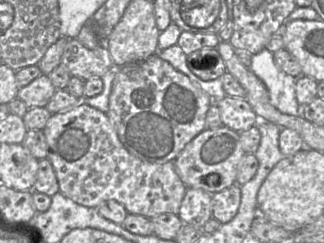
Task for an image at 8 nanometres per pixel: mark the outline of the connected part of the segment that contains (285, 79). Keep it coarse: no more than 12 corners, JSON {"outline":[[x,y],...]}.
{"outline":[[271,51],[249,68],[265,84],[272,106],[301,115],[297,78],[277,66]]}

